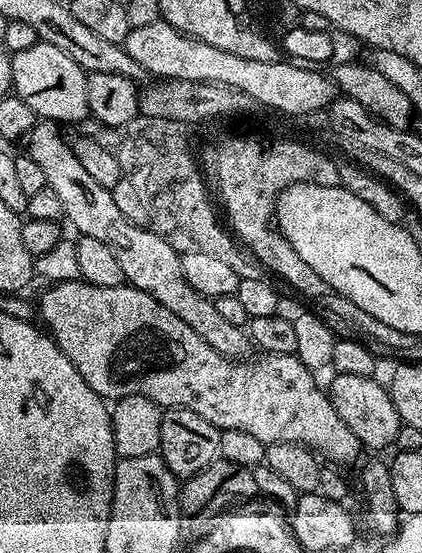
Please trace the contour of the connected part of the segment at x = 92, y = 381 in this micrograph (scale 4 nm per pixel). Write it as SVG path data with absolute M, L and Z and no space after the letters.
M74 279L68 283L57 283L46 288L40 299L37 299L37 315L42 326L52 339L77 365L77 373L85 377L89 389L97 393L104 401L124 399L130 395L149 397L149 401L158 403L164 409L184 407L193 413L201 413L220 431L241 429L253 433L257 441L268 443L302 443L318 453L328 464L344 465L358 457L364 445L337 417L337 409L331 403L328 392L319 388L313 372L293 355L263 355L252 363L228 359L217 353L177 313L169 313L161 301L149 297L149 293L139 291L130 285L121 287L102 287Z

